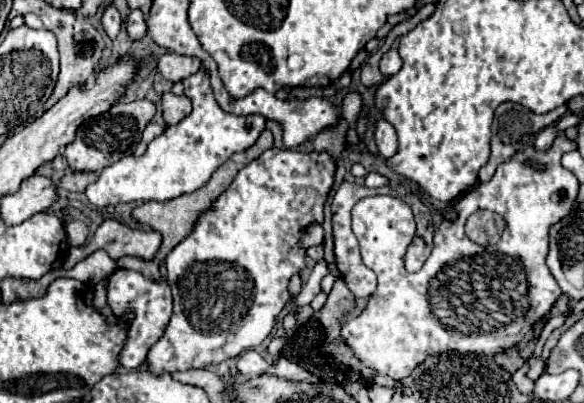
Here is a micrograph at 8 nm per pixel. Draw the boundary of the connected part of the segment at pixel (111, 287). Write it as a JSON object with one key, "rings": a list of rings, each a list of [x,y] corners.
{"rings":[[[116,269],[108,279],[108,305],[112,307],[114,315],[122,315],[124,311],[134,311],[136,319],[130,323],[128,329],[128,343],[120,353],[120,365],[126,369],[138,369],[150,351],[150,347],[162,337],[170,315],[172,315],[172,295],[170,285],[162,277],[162,281],[146,279],[142,273],[132,269]]]}

